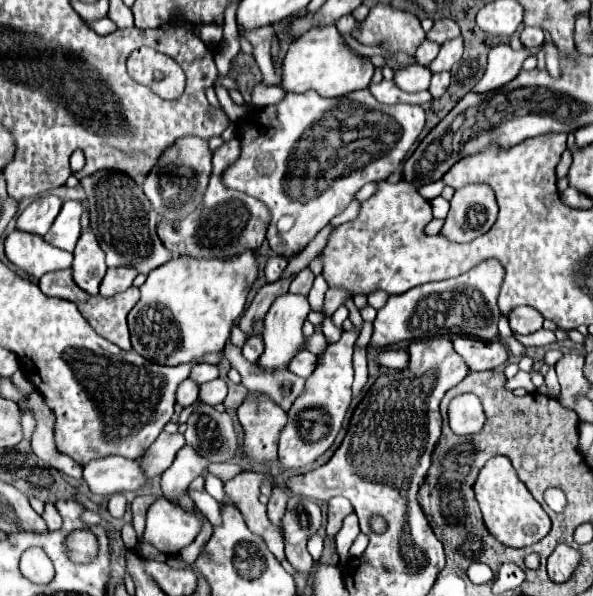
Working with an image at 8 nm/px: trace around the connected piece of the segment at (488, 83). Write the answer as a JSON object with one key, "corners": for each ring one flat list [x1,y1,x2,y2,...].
{"corners":[[500,43,496,47,490,49,488,53,488,69,484,73,484,77,480,79,480,83,474,87,476,93,486,93,492,89,502,87,504,83,512,81,520,69,526,57,530,57,532,53,528,49,518,49,514,51,508,43]]}

